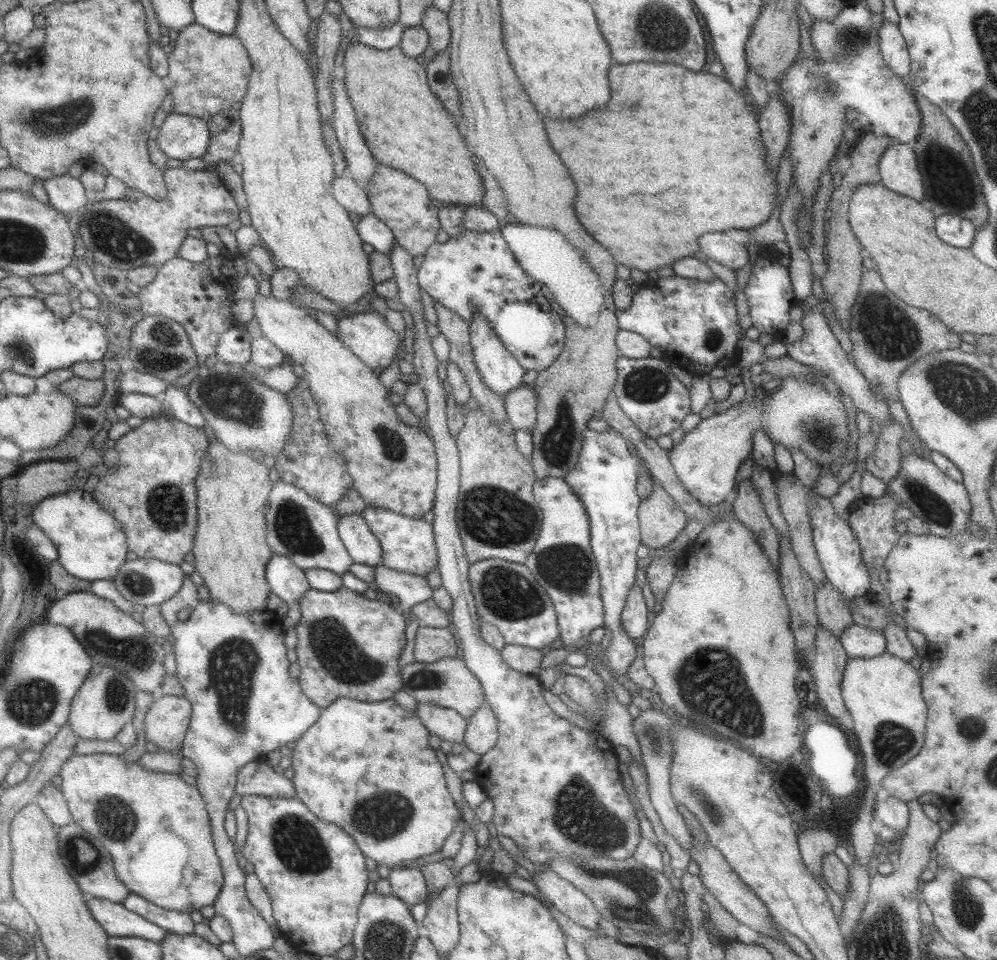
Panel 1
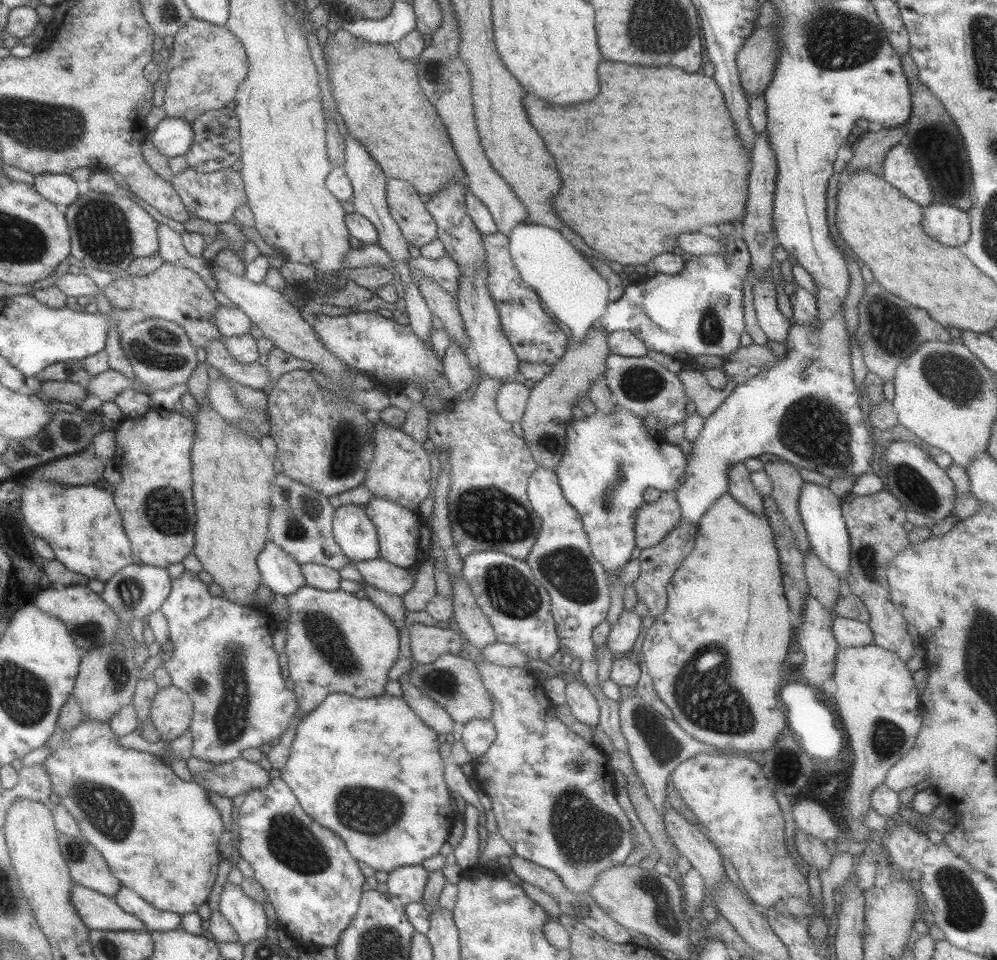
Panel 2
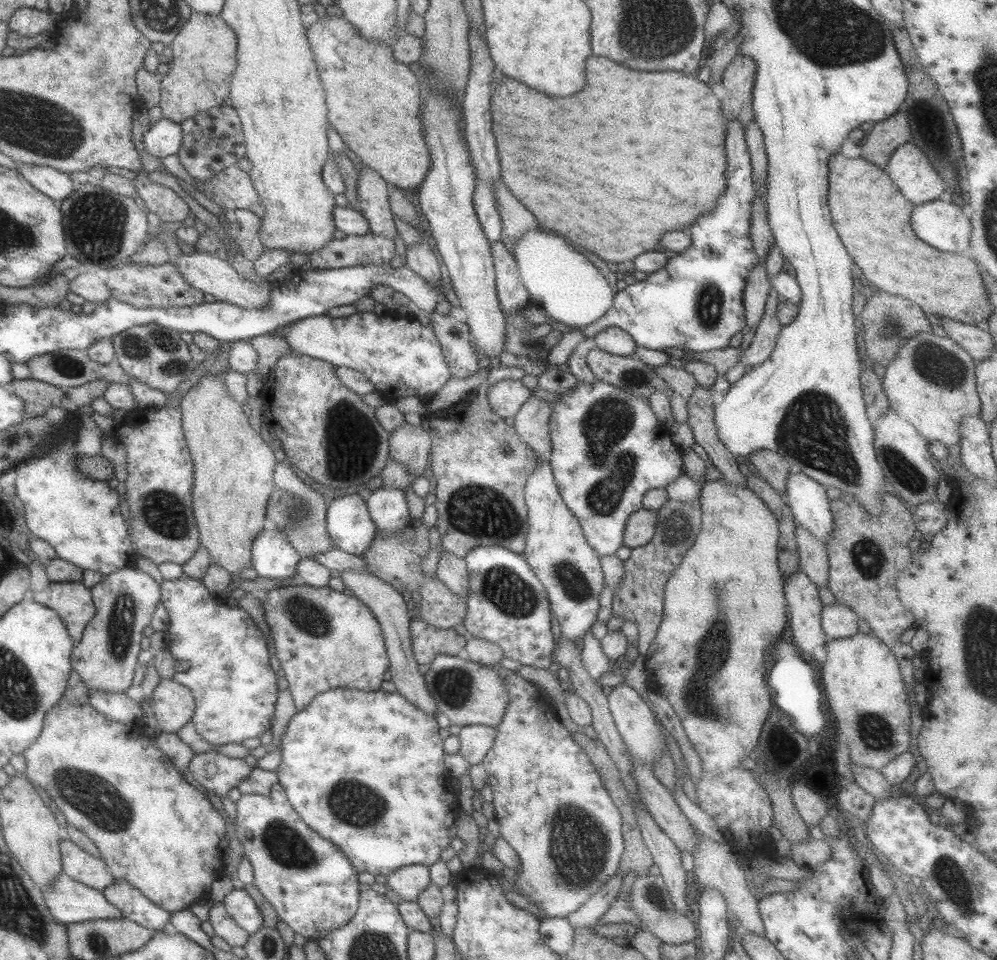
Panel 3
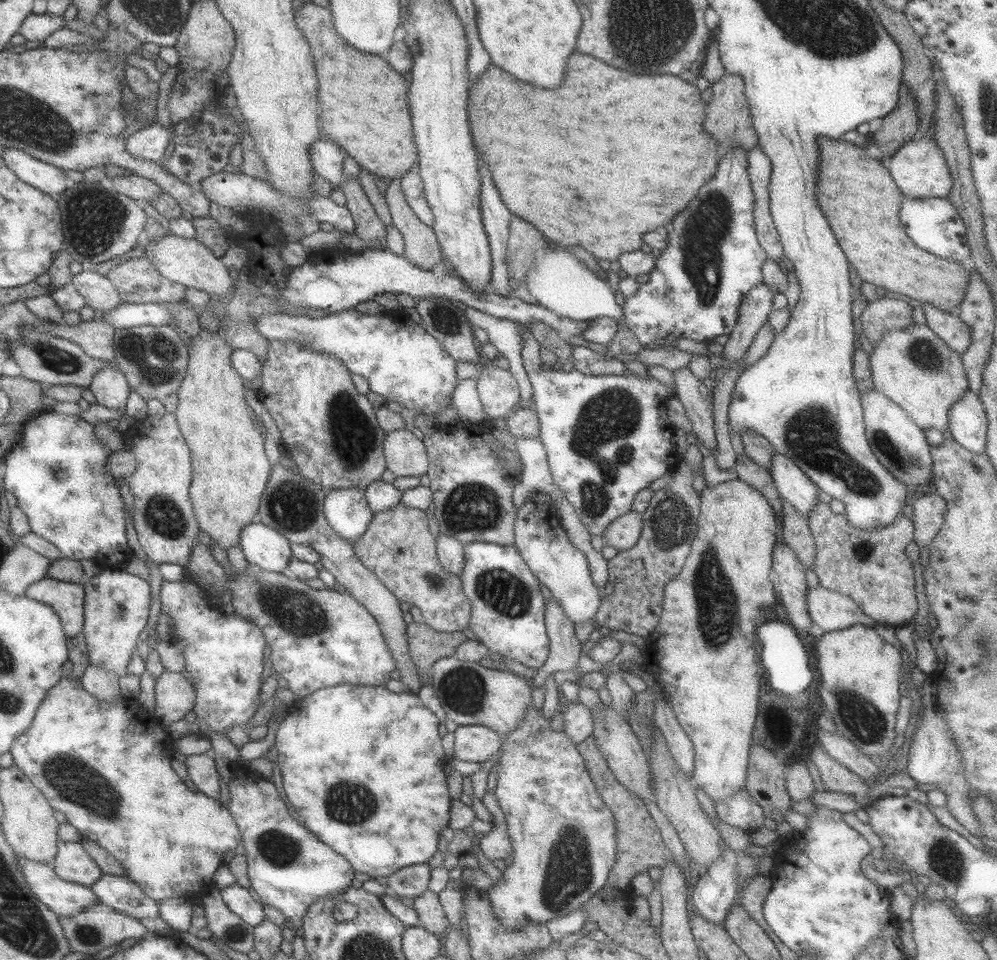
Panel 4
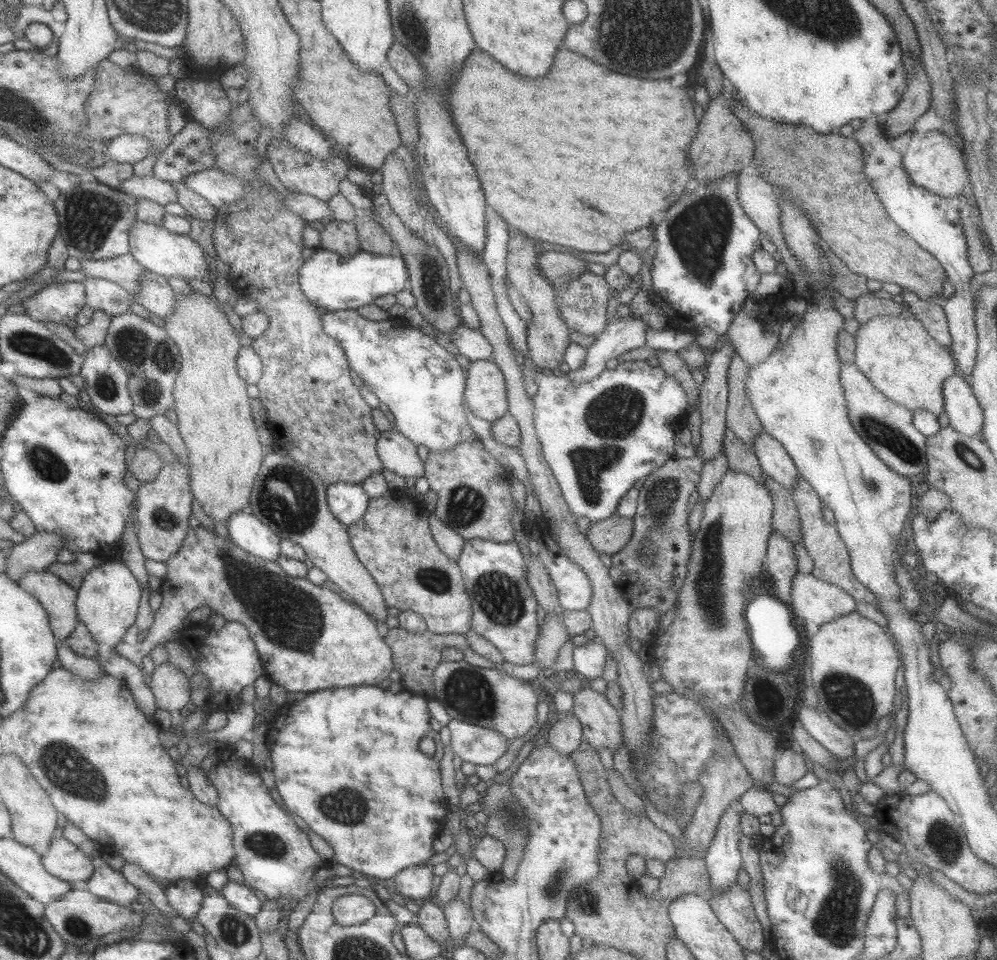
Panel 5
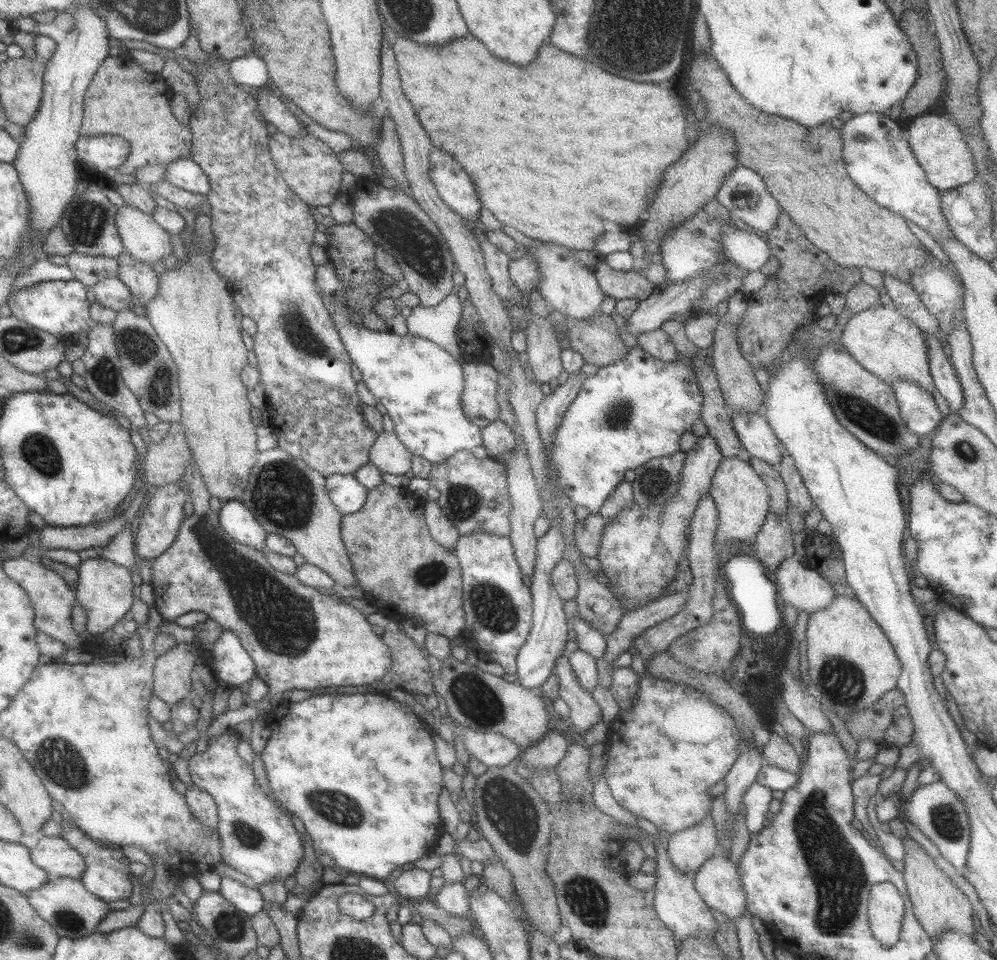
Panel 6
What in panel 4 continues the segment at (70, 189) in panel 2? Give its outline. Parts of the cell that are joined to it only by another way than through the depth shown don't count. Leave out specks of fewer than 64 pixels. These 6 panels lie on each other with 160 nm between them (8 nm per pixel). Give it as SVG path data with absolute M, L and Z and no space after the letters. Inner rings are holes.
M4 147L1 156L8 169L12 170L20 180L46 194L61 195L68 189L67 176L62 168L12 147Z

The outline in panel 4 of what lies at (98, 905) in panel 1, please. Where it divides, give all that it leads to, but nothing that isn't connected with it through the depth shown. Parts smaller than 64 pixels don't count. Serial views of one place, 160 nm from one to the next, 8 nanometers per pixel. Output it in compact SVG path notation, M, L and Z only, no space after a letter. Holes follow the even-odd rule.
M17 855L17 864L35 897L58 916L76 914L84 907L98 903L98 898L90 887L62 880L55 870L44 861L33 861L28 857Z

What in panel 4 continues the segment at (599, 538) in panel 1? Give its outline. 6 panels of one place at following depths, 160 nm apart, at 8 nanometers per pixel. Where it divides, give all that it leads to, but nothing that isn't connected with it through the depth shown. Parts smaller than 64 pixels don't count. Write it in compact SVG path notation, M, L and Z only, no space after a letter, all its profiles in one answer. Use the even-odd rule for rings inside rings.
M528 324L521 326L523 365L533 388L532 408L539 418L539 439L546 449L553 481L570 501L588 532L604 538L608 524L632 511L637 492L684 460L672 442L676 428L668 414L669 402L676 394L654 377L642 378L629 370L621 375L587 375L574 368L569 372L556 367L544 370L540 365L543 363L539 353L541 344L533 337Z

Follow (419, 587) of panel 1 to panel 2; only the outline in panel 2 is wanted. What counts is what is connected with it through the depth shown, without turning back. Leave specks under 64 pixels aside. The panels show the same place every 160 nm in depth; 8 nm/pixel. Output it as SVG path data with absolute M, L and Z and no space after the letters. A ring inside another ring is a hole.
M381 557L374 558L374 560L362 560L362 562L348 559L347 565L354 566L362 575L362 579L370 586L384 590L388 594L398 594L402 598L408 590L412 590L416 582L408 570L387 562Z

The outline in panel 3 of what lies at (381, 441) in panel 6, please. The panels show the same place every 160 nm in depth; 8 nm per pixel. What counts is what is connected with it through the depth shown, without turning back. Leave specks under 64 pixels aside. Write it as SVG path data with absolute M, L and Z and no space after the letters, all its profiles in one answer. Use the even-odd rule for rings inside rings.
M407 422L389 433L389 458L405 464L413 476L423 476L430 469L428 454L432 445L422 426Z

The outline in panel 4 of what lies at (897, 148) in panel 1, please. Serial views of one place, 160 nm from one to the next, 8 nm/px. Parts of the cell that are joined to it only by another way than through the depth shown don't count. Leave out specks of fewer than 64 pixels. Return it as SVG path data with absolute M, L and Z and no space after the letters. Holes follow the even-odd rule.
M918 134L905 142L887 161L890 175L904 196L912 198L947 198L954 179L946 164L943 151L937 142L928 135Z

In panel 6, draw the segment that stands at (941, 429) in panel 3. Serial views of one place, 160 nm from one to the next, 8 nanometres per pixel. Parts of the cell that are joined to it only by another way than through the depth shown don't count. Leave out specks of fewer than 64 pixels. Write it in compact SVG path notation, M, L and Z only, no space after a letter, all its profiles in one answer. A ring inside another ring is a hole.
M893 306L866 308L852 315L845 324L841 343L847 351L866 369L885 383L894 379L915 382L933 394L935 384L928 364L928 345L921 328Z

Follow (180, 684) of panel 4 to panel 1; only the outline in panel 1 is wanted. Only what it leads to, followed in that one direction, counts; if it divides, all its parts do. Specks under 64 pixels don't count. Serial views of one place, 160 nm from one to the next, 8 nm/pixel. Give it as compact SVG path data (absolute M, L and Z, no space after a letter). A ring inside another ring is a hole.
M156 697L145 716L147 740L160 749L180 753L191 721L192 703L186 697Z

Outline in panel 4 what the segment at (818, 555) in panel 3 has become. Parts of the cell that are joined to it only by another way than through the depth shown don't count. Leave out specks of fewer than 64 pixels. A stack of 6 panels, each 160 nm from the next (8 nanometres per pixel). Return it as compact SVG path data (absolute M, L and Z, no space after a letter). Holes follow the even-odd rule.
M782 499L782 534L786 538L786 545L792 548L792 551L798 556L798 559L805 567L812 567L814 560L816 560L816 542L813 538L813 534L810 531L810 526L807 524L807 520L804 515L796 512L796 507L792 506L789 502Z

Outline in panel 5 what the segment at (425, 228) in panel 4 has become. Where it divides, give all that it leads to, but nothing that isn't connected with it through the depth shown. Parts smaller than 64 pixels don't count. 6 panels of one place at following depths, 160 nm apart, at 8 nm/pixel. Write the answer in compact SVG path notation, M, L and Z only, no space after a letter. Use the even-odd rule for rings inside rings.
M392 153L384 159L384 166L381 168L384 176L382 192L407 229L424 239L426 218L422 214L417 198L413 195L412 182L402 161L401 153Z

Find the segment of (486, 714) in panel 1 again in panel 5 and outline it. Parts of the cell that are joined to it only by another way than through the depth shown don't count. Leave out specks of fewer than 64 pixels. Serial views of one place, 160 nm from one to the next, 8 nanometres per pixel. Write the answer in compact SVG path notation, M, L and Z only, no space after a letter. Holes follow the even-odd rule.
M451 718L448 722L451 749L463 761L494 765L508 750L510 741L497 730Z

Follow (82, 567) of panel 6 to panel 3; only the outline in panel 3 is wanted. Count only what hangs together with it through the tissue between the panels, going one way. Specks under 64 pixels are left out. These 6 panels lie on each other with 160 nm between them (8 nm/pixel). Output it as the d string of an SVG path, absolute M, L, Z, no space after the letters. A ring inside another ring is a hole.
M128 566L113 574L103 576L102 582L96 584L91 590L95 613L83 630L83 637L77 642L72 652L72 668L82 677L89 688L89 692L125 693L132 684L134 668L136 668L140 652L142 652L140 645L140 640L143 637L142 631L146 626L150 626L155 608L161 602L162 588L155 582L154 578L142 570Z

